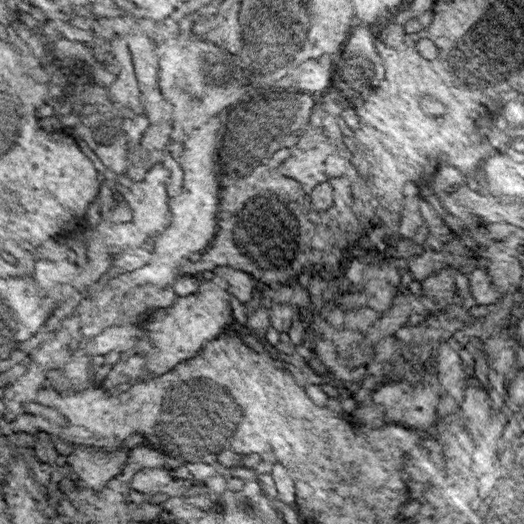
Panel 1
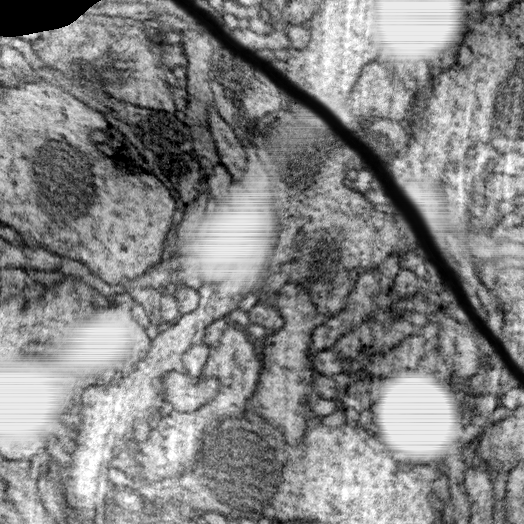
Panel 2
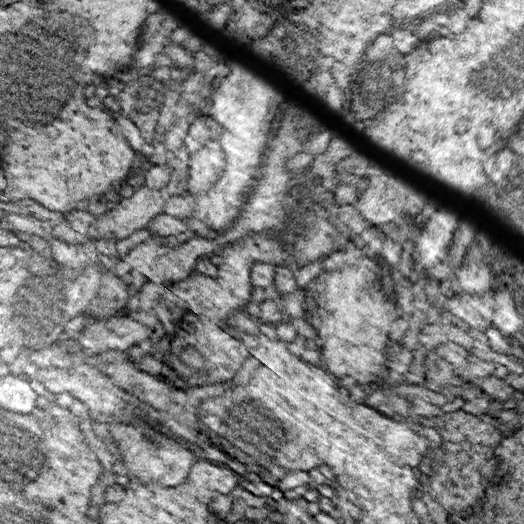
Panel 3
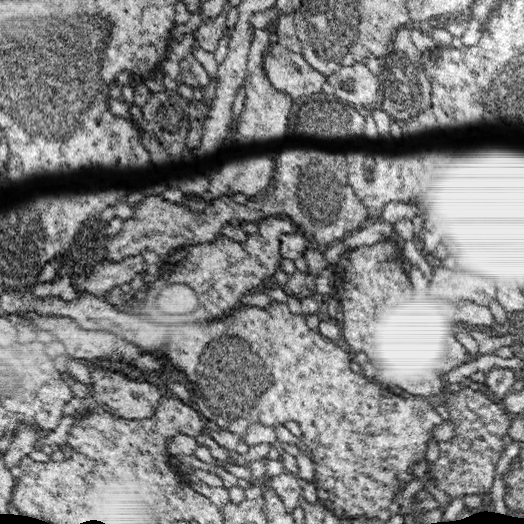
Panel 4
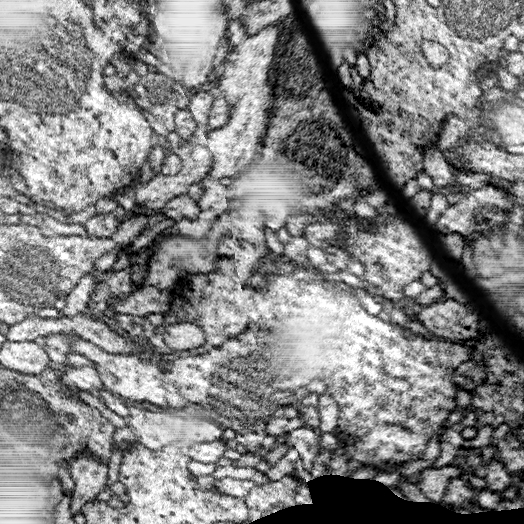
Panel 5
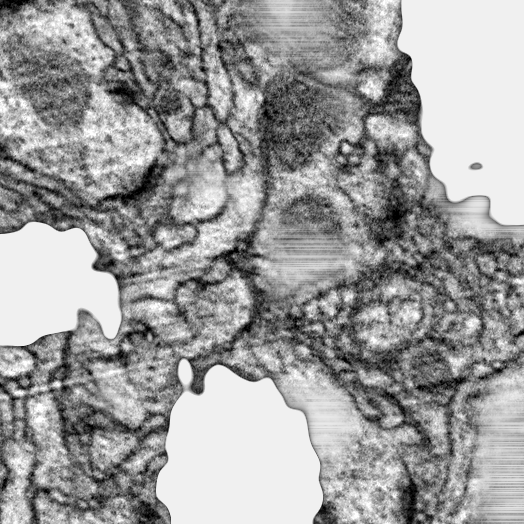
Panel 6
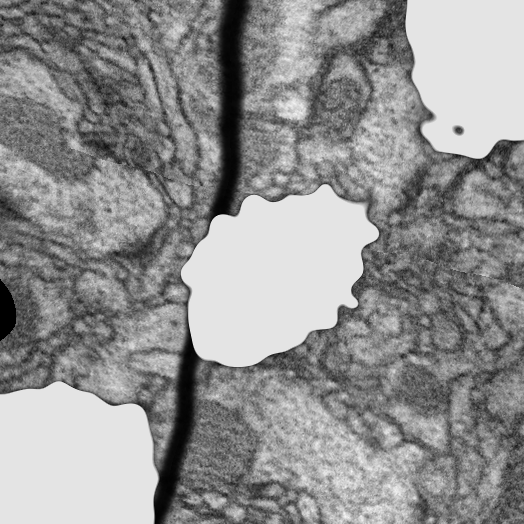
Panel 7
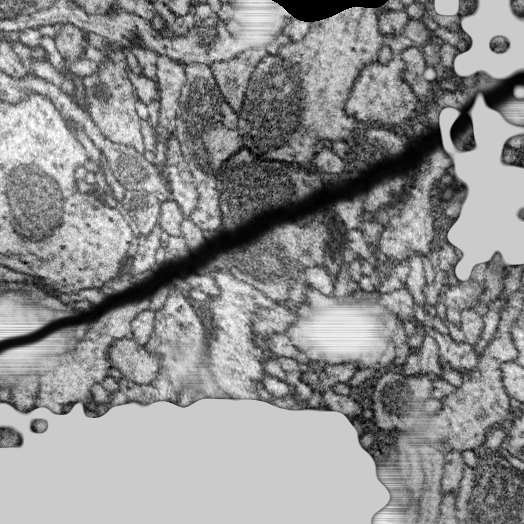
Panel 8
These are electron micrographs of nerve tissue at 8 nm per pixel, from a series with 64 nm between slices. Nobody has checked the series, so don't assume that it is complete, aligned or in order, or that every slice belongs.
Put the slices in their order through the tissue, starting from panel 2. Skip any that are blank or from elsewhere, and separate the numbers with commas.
2, 8, 6, 7, 1, 5, 4, 3

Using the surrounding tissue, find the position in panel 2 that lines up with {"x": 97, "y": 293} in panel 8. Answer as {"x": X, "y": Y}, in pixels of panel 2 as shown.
{"x": 137, "y": 282}

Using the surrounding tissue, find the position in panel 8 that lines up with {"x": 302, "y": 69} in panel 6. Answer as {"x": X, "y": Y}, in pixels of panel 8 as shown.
{"x": 257, "y": 150}

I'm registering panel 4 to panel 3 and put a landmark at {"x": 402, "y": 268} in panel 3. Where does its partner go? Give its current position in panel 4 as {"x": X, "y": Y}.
{"x": 414, "y": 242}

